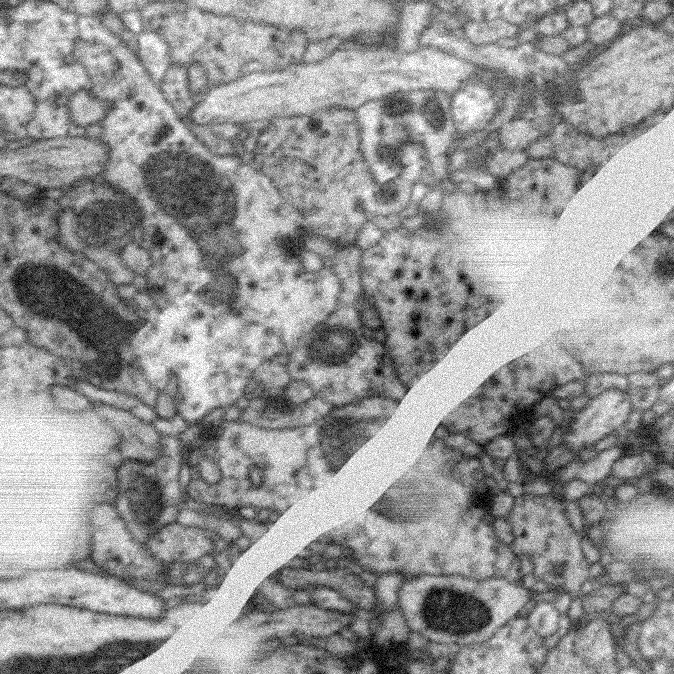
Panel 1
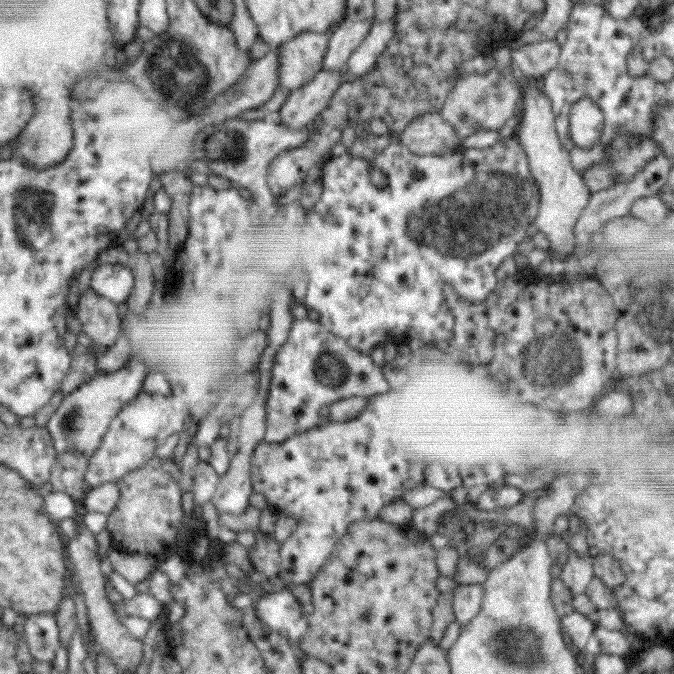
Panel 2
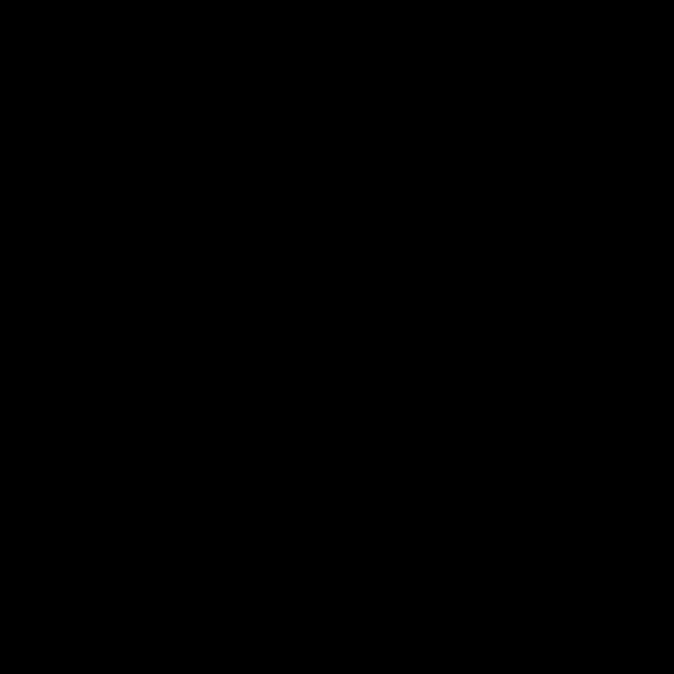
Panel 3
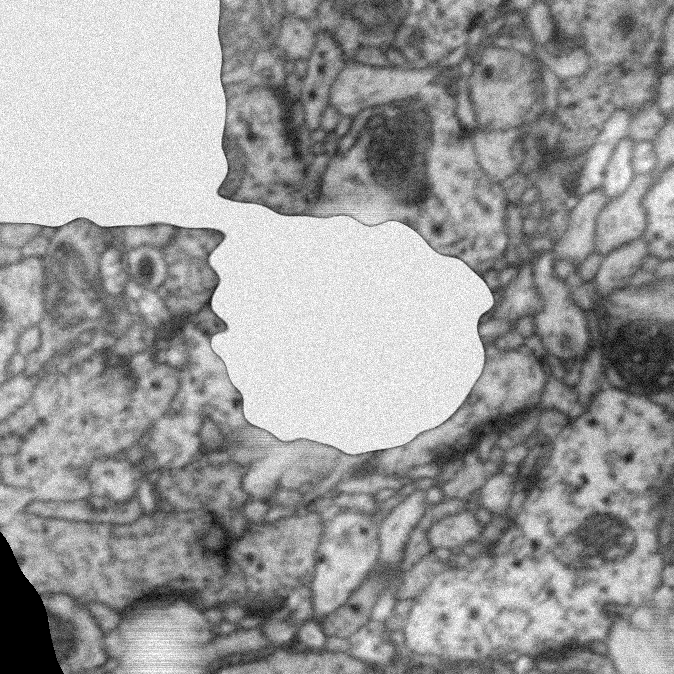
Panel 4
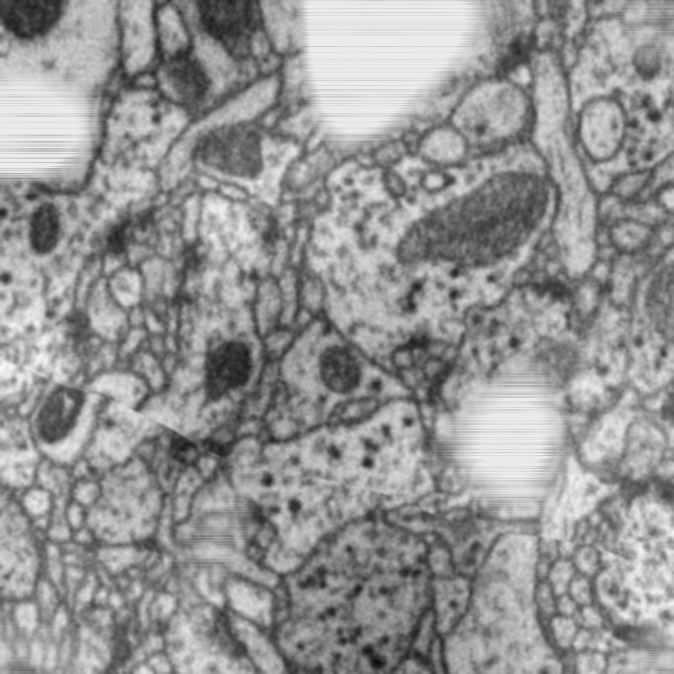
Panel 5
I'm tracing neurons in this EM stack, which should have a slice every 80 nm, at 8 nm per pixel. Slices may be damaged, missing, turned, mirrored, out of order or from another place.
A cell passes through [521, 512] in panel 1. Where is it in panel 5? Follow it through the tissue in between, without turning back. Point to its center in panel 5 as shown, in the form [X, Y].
[127, 512]

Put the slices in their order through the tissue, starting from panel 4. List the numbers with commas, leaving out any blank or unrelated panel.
4, 2, 5, 1

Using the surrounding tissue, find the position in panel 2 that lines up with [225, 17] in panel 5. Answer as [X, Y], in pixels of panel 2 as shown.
[210, 12]

